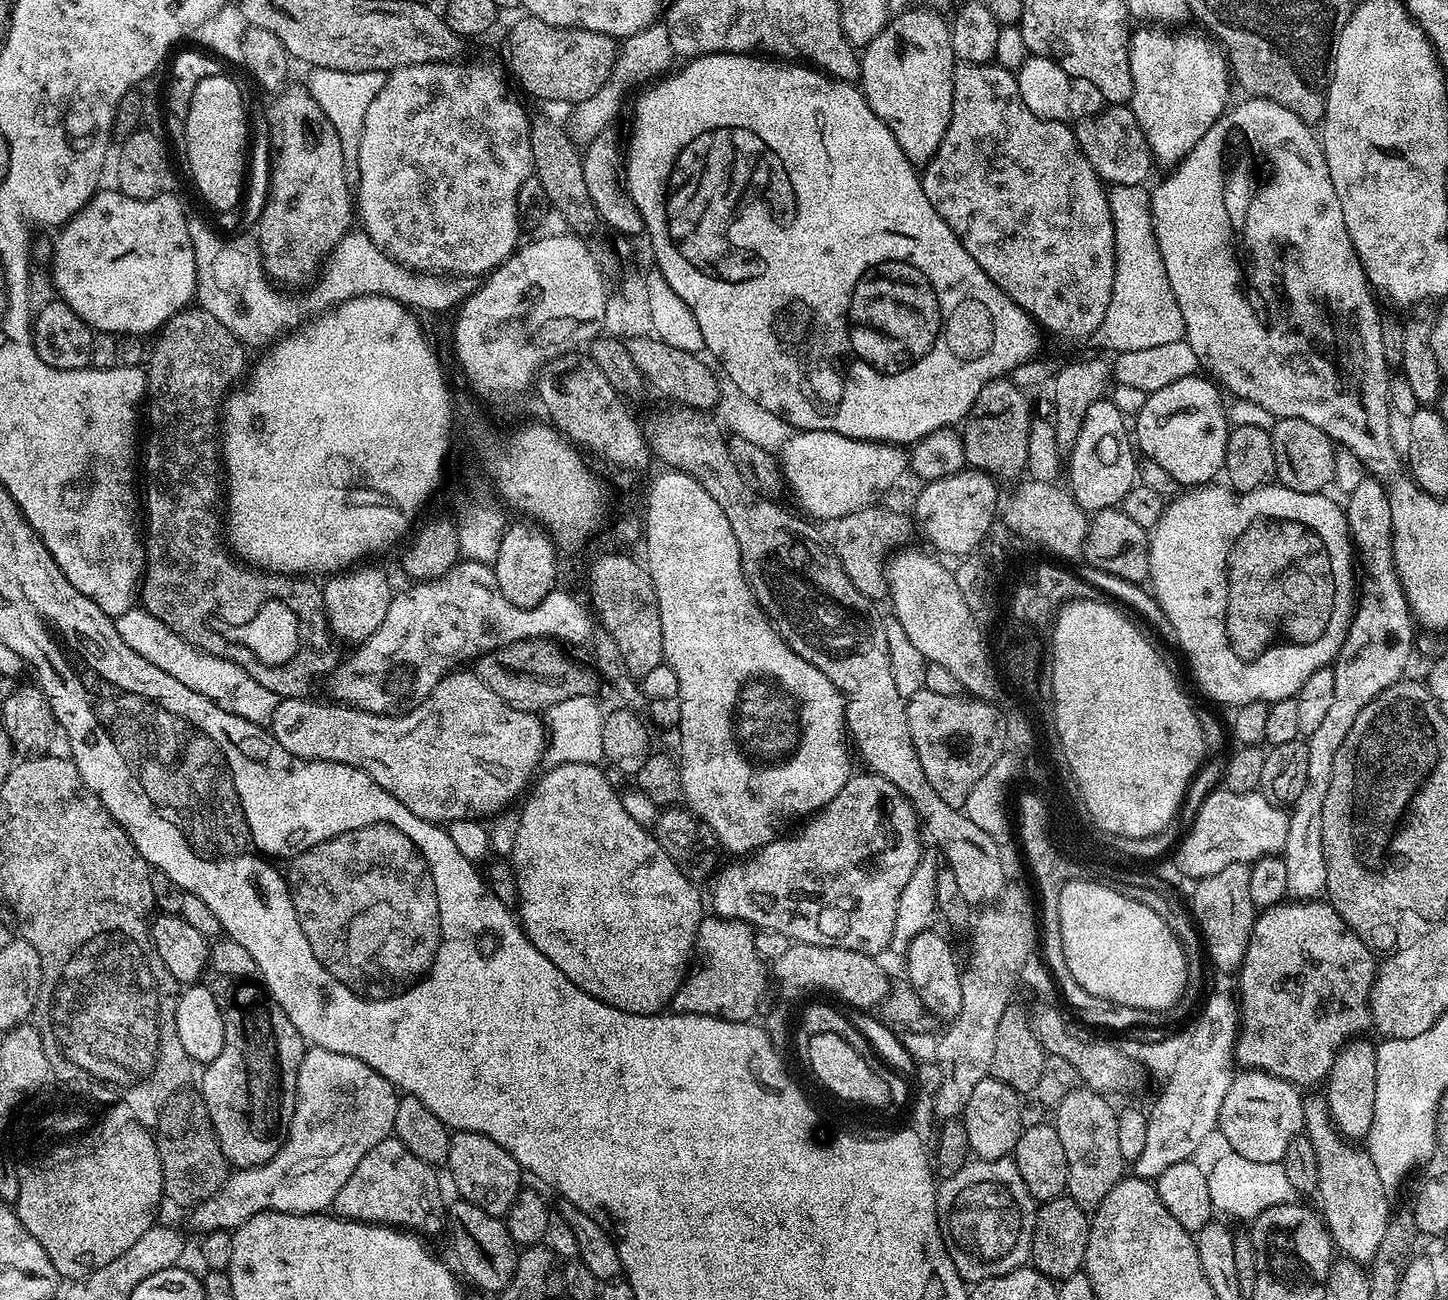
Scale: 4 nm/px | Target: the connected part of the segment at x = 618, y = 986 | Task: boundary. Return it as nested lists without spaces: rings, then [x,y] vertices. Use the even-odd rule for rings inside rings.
[[[557,764],[541,778],[532,797],[525,804],[520,814],[520,825],[516,828],[516,837],[512,840],[510,857],[512,873],[516,875],[516,885],[520,894],[518,919],[524,933],[528,935],[528,940],[534,942],[534,946],[542,950],[542,954],[546,954],[546,958],[550,958],[550,962],[554,962],[554,966],[558,966],[558,970],[562,970],[562,974],[566,974],[566,978],[574,982],[574,986],[586,990],[586,994],[623,1012],[655,1016],[663,1013],[671,1005],[672,995],[684,981],[684,974],[692,958],[698,926],[706,915],[706,904],[705,901],[704,904],[700,901],[699,890],[688,881],[689,873],[672,860],[670,854],[666,854],[666,850],[662,850],[655,835],[644,824],[639,824],[630,814],[626,814],[626,809],[620,801],[621,793],[608,781],[608,776],[602,769],[603,767],[595,764]]]

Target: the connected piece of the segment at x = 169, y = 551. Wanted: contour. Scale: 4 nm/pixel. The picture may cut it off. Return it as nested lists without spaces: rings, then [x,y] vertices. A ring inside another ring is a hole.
[[[189,306],[184,309],[184,311],[179,312],[178,314],[174,314],[164,323],[164,327],[160,329],[158,333],[158,339],[160,341],[156,344],[156,349],[152,352],[152,357],[149,358],[148,364],[146,363],[146,371],[148,373],[148,390],[146,393],[146,408],[148,404],[148,437],[143,437],[142,440],[142,460],[144,456],[144,488],[142,484],[142,508],[148,511],[148,532],[146,528],[146,535],[143,537],[142,543],[144,546],[144,574],[138,585],[138,604],[139,607],[144,608],[150,614],[154,616],[154,618],[158,618],[158,622],[162,622],[166,625],[170,630],[174,630],[174,634],[178,634],[182,637],[186,642],[190,642],[193,644],[195,648],[200,648],[204,652],[209,652],[210,654],[214,654],[218,658],[226,658],[230,662],[234,662],[238,666],[242,666],[242,670],[246,670],[246,674],[250,674],[250,678],[254,678],[254,682],[262,682],[262,686],[266,686],[266,690],[274,690],[274,694],[281,698],[287,698],[290,700],[298,700],[301,698],[308,698],[313,695],[312,687],[316,684],[316,676],[324,676],[327,677],[329,673],[336,668],[338,664],[338,657],[336,658],[336,652],[332,649],[332,638],[334,639],[333,633],[330,631],[329,622],[328,622],[328,613],[324,609],[324,594],[319,583],[315,584],[312,580],[307,580],[309,577],[304,574],[285,574],[282,571],[273,571],[273,570],[265,570],[260,566],[253,566],[248,562],[241,562],[239,564],[238,561],[235,560],[234,557],[228,553],[228,548],[226,545],[220,541],[220,516],[216,513],[216,507],[220,504],[220,470],[222,474],[222,460],[218,455],[216,457],[216,438],[218,442],[218,436],[212,433],[212,412],[221,411],[222,402],[220,406],[220,399],[225,399],[226,393],[224,394],[224,387],[227,386],[228,380],[236,380],[240,375],[244,372],[244,352],[246,352],[245,345],[241,344],[239,338],[237,338],[234,334],[230,334],[230,330],[226,330],[226,326],[222,326],[222,322],[218,322],[218,318],[214,318],[214,314],[210,314],[209,312],[205,312],[203,308],[199,306]],[[284,640],[288,640],[288,644],[292,648],[296,648],[292,652],[292,657],[289,658],[288,661],[284,664]]]

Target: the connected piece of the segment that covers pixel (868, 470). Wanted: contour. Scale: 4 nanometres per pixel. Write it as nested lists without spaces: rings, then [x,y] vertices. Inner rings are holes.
[[[800,430],[779,449],[778,463],[783,483],[788,483],[793,498],[800,503],[799,511],[809,512],[804,514],[813,521],[835,522],[852,511],[875,505],[909,467],[910,460],[905,449],[894,444],[855,440],[826,430]]]

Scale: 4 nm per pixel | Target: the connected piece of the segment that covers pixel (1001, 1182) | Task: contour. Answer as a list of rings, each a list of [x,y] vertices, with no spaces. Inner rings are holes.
[[[972,1158],[958,1174],[943,1177],[936,1189],[936,1213],[944,1245],[962,1279],[975,1282],[1025,1267],[1032,1254],[1037,1207],[1012,1158]]]

